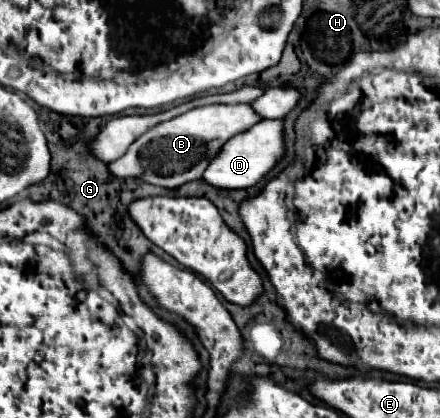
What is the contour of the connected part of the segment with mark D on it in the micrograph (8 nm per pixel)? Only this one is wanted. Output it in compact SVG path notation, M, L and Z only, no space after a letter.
M281 118L275 120L261 120L253 128L233 136L229 144L217 154L217 160L209 164L205 170L203 178L207 184L217 186L217 188L251 188L259 180L263 180L275 166L277 162L285 156L285 138L283 138L285 122Z

